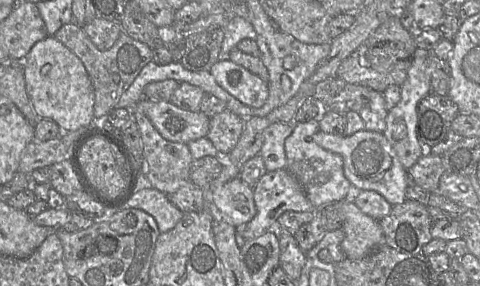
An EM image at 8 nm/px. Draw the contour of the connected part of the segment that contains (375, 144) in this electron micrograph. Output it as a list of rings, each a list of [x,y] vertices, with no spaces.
[[[364,129],[353,135],[344,136],[328,134],[320,130],[313,135],[313,141],[325,150],[342,157],[344,175],[353,185],[354,191],[375,191],[392,206],[406,200],[405,192],[411,183],[409,173],[400,163],[383,133]]]

